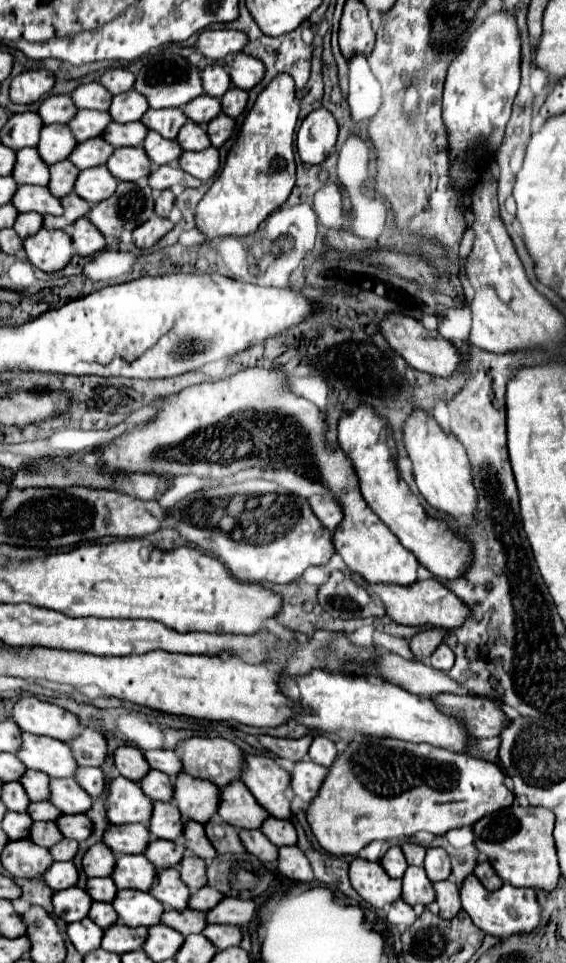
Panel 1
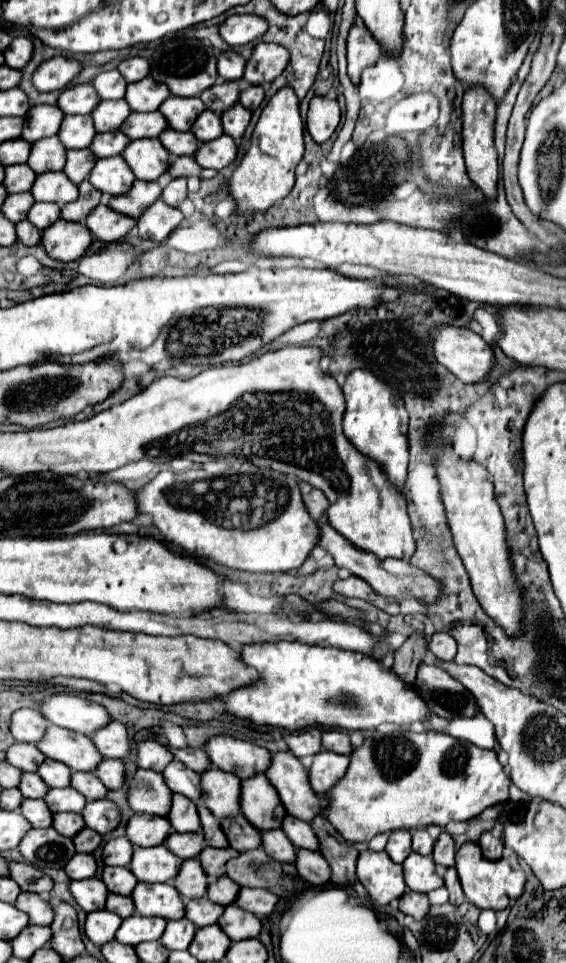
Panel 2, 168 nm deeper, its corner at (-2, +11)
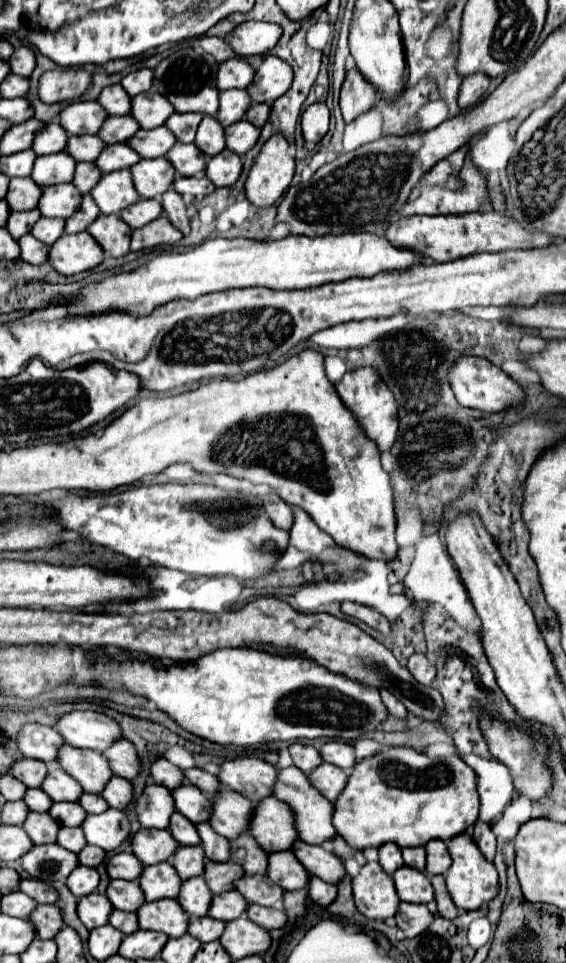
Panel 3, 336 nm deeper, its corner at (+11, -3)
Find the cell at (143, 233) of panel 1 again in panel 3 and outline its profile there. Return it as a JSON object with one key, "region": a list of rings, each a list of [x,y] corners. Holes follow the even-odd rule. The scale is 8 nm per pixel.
{"region":[[[157,218],[155,222],[149,222],[143,228],[133,230],[131,236],[131,250],[143,250],[143,248],[155,248],[155,246],[173,246],[183,238],[183,234],[167,220]]]}

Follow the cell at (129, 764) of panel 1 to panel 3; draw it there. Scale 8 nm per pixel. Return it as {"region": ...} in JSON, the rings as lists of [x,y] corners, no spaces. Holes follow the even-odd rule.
{"region":[[[159,758],[157,762],[153,762],[151,766],[151,778],[157,782],[157,784],[163,784],[167,786],[169,790],[175,790],[177,786],[183,784],[185,776],[183,776],[183,770],[175,764],[171,764],[167,758]]]}

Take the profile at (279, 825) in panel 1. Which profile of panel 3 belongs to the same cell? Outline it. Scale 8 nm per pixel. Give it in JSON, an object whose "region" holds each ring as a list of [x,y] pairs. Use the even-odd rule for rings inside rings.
{"region":[[[297,840],[293,844],[293,854],[311,874],[317,874],[317,878],[323,878],[329,884],[339,884],[345,878],[341,858],[337,858],[333,852],[327,852],[323,846],[311,846]]]}

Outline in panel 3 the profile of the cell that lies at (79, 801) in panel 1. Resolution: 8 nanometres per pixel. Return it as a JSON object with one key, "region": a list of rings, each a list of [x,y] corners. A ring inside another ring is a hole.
{"region":[[[83,794],[83,796],[79,798],[79,802],[81,802],[81,806],[83,806],[89,814],[101,814],[101,812],[105,812],[105,810],[109,808],[109,804],[105,802],[105,798],[101,798],[99,794]]]}

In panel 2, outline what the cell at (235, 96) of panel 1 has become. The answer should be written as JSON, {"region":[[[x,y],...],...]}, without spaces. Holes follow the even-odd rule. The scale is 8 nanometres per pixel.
{"region":[[[244,84],[238,102],[240,102],[246,110],[256,110],[256,108],[260,106],[262,98],[264,98],[264,88],[262,88],[262,86],[250,86],[250,84]]]}

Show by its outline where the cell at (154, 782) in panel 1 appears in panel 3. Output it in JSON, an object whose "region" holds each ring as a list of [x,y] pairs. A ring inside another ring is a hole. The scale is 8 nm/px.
{"region":[[[183,784],[177,790],[173,790],[173,798],[177,810],[183,816],[187,816],[193,824],[201,824],[209,820],[209,810],[213,810],[213,804],[197,786]]]}

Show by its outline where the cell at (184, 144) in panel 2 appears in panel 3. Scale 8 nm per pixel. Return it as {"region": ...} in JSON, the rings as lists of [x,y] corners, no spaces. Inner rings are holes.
{"region":[[[177,142],[169,150],[167,158],[175,166],[179,176],[201,176],[201,174],[205,174],[207,156],[201,154],[201,150],[197,150],[197,146],[193,146],[193,144]]]}

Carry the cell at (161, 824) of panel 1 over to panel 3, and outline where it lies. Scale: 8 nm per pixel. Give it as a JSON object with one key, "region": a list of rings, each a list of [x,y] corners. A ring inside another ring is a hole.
{"region":[[[175,812],[171,816],[171,826],[169,826],[171,834],[175,836],[175,840],[181,844],[181,846],[197,846],[201,844],[201,838],[197,834],[197,828],[193,822],[189,822],[189,818],[185,818],[183,814]]]}

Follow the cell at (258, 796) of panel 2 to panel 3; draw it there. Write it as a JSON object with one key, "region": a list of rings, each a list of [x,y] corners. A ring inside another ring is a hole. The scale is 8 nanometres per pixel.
{"region":[[[271,796],[255,806],[249,834],[261,844],[267,854],[291,850],[297,838],[297,828],[293,826],[293,810],[285,802],[277,802]]]}

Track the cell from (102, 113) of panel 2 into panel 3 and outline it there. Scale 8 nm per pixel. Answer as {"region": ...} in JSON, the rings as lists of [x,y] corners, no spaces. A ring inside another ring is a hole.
{"region":[[[109,116],[99,130],[99,138],[105,144],[117,144],[117,142],[127,142],[133,138],[133,134],[139,130],[137,120],[133,116]]]}

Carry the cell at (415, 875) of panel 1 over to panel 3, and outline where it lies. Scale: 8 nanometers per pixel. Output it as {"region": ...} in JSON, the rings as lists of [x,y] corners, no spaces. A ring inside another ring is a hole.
{"region":[[[403,866],[393,874],[393,878],[395,878],[397,894],[403,902],[427,904],[433,900],[433,886],[423,872]]]}

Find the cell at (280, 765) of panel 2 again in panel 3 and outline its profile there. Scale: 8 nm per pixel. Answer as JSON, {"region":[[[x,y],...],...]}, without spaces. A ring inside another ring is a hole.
{"region":[[[289,766],[285,770],[279,770],[273,796],[283,800],[283,802],[287,802],[293,808],[295,824],[297,824],[297,830],[299,830],[299,836],[301,836],[303,842],[307,842],[307,844],[323,844],[323,842],[335,838],[337,832],[333,830],[333,824],[331,824],[333,802],[329,802],[321,792],[317,792],[315,786],[309,782],[309,778],[297,766]]]}

